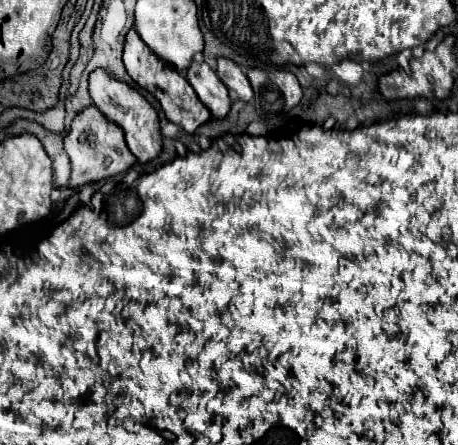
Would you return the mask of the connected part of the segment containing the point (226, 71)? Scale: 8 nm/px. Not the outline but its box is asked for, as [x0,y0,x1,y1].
[217,58,253,102]

